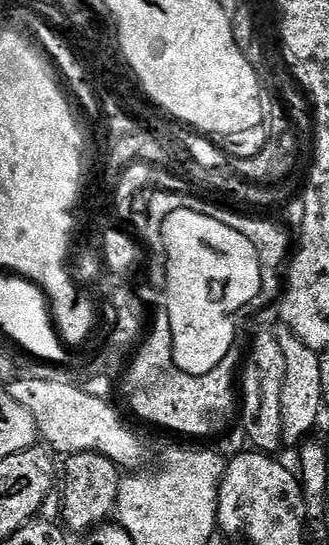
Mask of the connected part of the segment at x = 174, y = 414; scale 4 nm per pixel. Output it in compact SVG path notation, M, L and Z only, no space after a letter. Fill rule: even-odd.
M237 340L233 348L213 368L213 372L205 372L205 376L189 376L178 372L171 372L162 380L153 386L147 387L147 396L145 390L134 391L130 395L131 410L143 422L148 422L151 426L160 426L163 430L172 430L175 434L184 434L187 438L211 438L214 434L219 434L222 430L227 430L231 426L231 421L237 418L237 379L241 374L241 363L245 358L245 346L243 342Z

